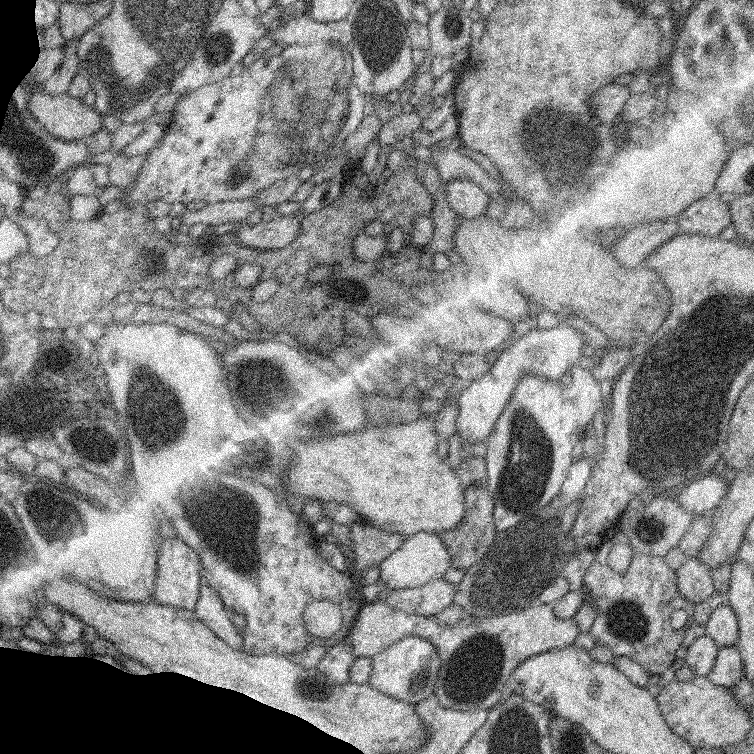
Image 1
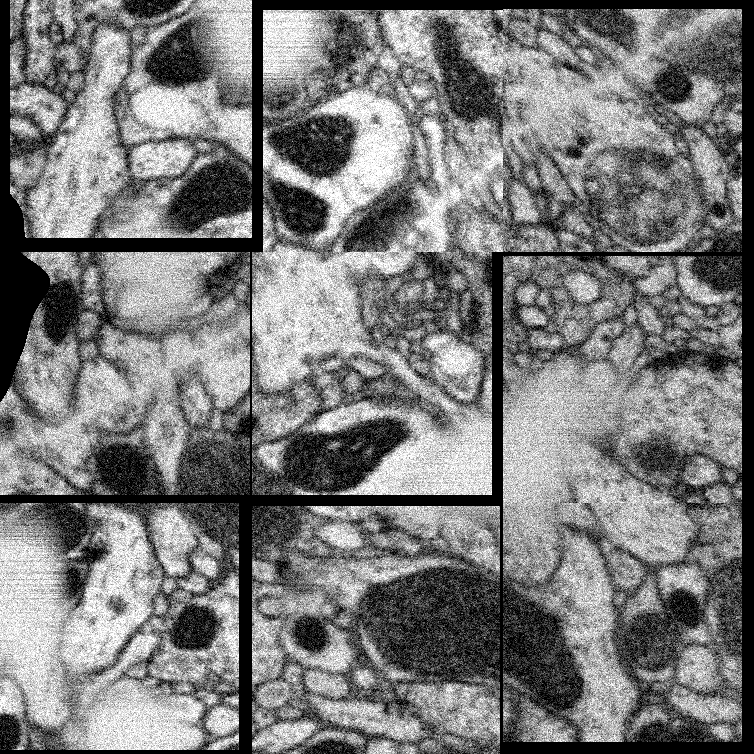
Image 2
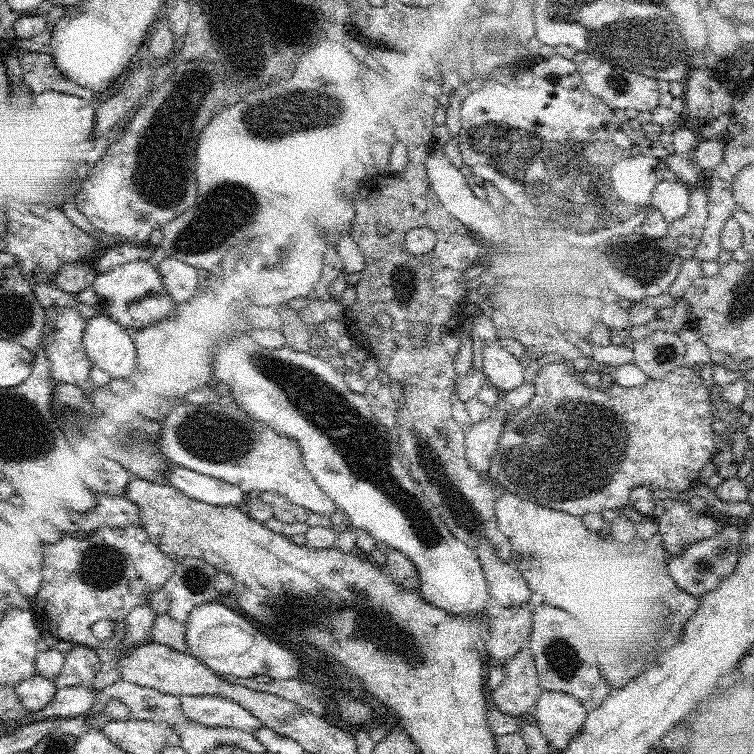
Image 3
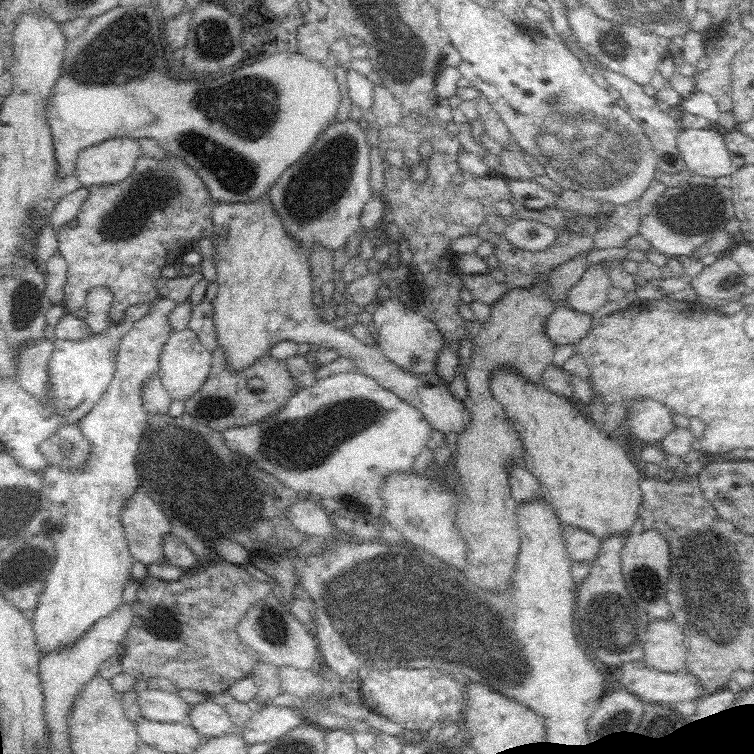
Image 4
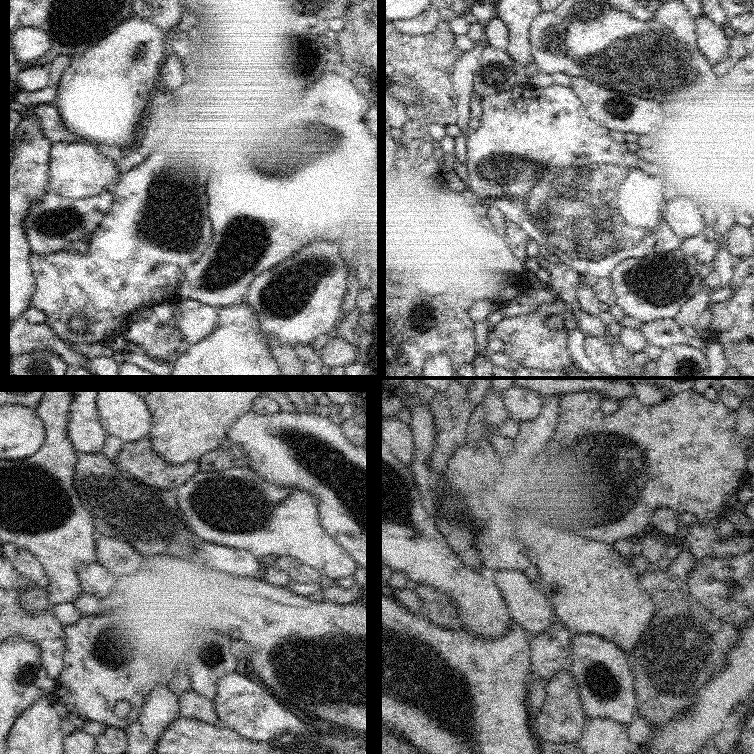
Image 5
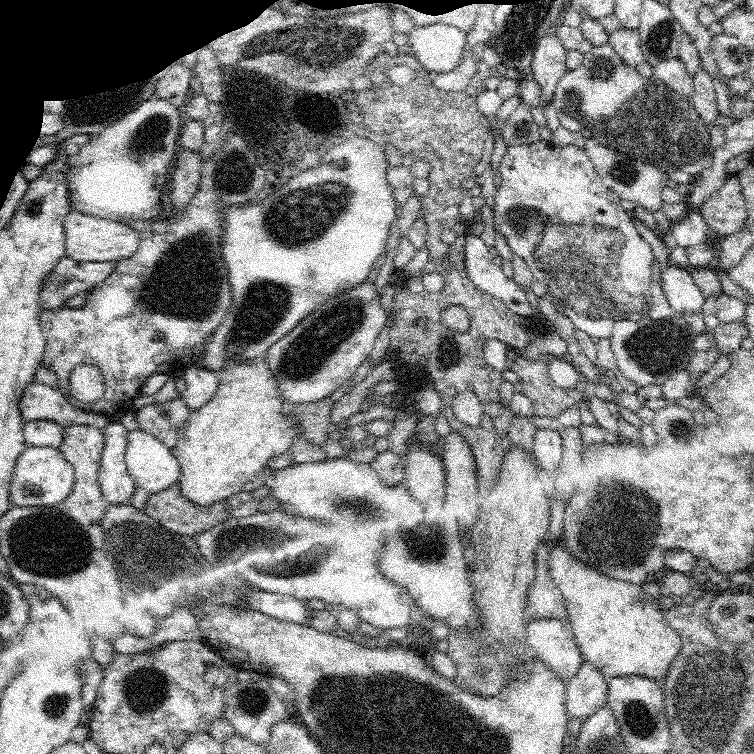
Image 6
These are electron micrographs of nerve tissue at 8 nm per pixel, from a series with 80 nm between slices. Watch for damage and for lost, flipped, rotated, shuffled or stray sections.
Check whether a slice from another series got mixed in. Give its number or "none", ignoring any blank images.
none

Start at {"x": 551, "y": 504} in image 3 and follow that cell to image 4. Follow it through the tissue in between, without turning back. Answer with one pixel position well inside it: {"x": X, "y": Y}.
{"x": 675, "y": 350}

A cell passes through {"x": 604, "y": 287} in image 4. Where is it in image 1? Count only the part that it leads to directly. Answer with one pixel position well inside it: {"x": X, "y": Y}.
{"x": 450, "y": 164}

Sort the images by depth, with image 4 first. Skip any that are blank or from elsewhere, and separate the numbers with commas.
4, 2, 1, 6, 5, 3

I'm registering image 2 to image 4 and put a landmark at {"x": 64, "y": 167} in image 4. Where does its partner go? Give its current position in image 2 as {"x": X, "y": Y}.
{"x": 123, "y": 162}

